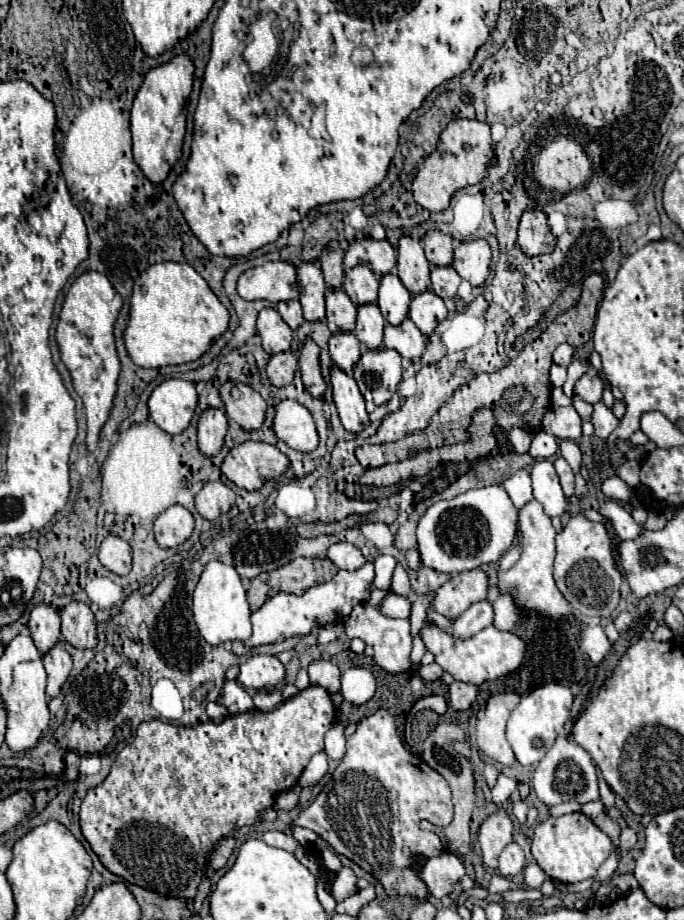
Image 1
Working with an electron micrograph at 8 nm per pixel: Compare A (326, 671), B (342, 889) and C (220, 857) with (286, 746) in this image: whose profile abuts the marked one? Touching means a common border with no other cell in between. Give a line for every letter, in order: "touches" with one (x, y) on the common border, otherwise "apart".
A: touches (321, 687)
B: apart
C: touches (215, 846)

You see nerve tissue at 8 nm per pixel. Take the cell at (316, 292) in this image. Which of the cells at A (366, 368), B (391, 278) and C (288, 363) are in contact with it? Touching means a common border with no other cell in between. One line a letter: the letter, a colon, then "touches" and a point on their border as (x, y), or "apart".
A: apart
B: apart
C: apart

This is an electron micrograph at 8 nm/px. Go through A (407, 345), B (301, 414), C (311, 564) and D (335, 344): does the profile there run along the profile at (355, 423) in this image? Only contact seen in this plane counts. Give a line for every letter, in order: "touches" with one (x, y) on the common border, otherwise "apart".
A: apart
B: apart
C: apart
D: touches (342, 369)

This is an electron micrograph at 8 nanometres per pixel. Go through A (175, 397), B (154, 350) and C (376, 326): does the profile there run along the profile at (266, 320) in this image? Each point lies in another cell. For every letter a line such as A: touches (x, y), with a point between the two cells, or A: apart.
A: apart
B: apart
C: apart

